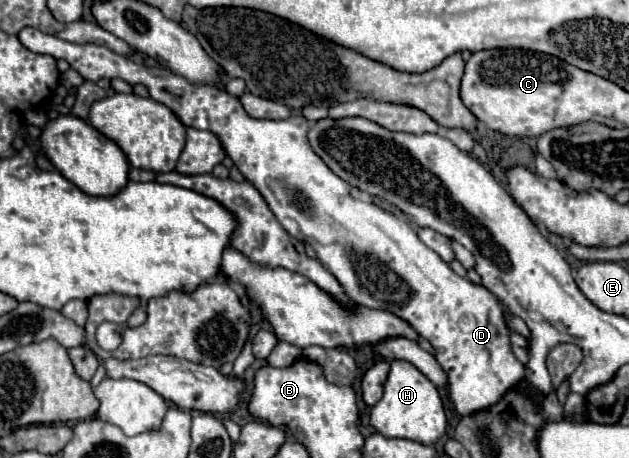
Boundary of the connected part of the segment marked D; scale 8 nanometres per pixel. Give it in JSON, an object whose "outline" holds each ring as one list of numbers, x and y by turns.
{"outline":[[30,26,24,28,18,34,18,38,32,52,48,54,56,60,64,58,76,72,80,72,84,80,98,82,100,78,108,78,108,80,122,78,128,84,144,84,150,92,150,98,168,106,184,126,214,132,220,138,226,154,238,166,238,170,264,196,264,200,268,202,278,222,284,226,284,230,294,238,308,242,316,250,318,260,336,276,336,280,342,284,344,292,352,302,396,314,434,346,436,360,448,374,450,398,462,416,494,406,498,400,502,400,502,396,512,386,520,384,520,380,524,378,524,364,514,356,510,346,510,326,506,318,506,306,486,286,474,284,468,278,460,278,434,250,430,250,426,244,418,240,414,228,406,218,398,218,396,214,372,202,354,200,350,196,350,186,342,178,334,176,334,172,330,172,330,168,326,168,326,164,310,148,306,138,310,124,306,118,290,116,288,120,256,120,248,116,240,100,228,94,224,88,194,86,182,76,176,76,166,68,164,68,164,76,158,76,154,74,154,70,148,70,146,66,138,66,126,56,120,56,104,46,72,44]]}

